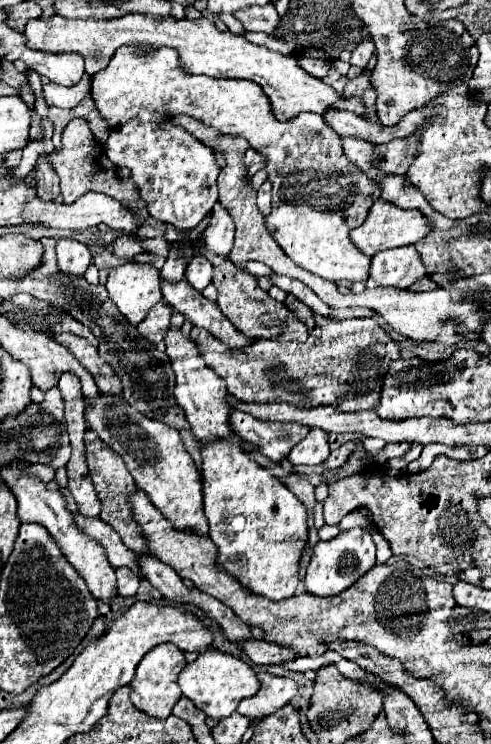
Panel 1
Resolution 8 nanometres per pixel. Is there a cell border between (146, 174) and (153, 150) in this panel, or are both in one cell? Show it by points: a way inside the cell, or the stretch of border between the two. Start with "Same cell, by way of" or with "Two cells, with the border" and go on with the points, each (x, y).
Same cell, by way of (144, 164)

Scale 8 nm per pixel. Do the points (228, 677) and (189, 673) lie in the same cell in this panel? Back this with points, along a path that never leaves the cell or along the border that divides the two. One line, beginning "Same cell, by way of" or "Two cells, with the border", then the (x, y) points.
Same cell, by way of (215, 685), (205, 679)

